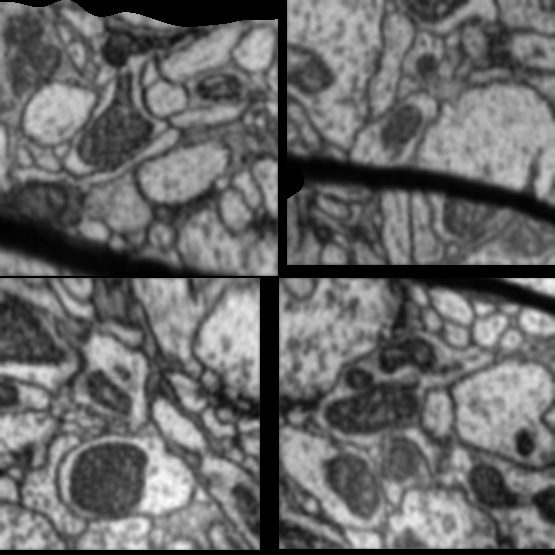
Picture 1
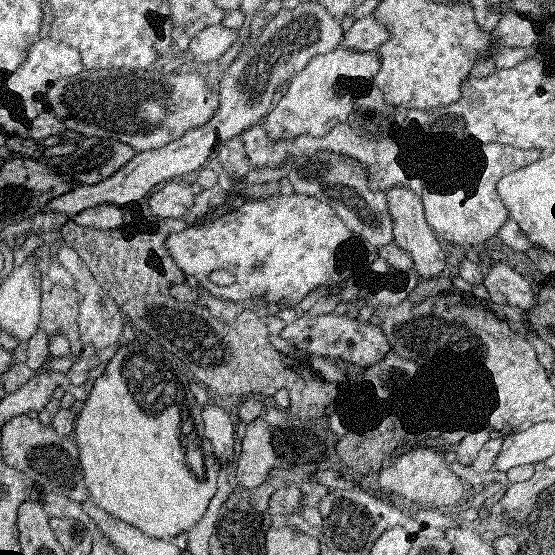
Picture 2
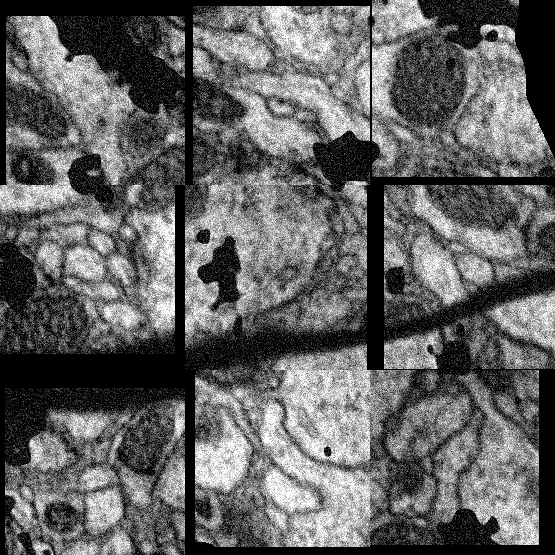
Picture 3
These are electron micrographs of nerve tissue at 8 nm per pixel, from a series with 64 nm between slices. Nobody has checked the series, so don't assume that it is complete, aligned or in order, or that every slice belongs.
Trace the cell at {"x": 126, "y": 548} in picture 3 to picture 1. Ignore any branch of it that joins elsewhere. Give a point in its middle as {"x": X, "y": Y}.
{"x": 149, "y": 76}

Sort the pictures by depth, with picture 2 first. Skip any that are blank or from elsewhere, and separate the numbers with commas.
2, 1, 3

